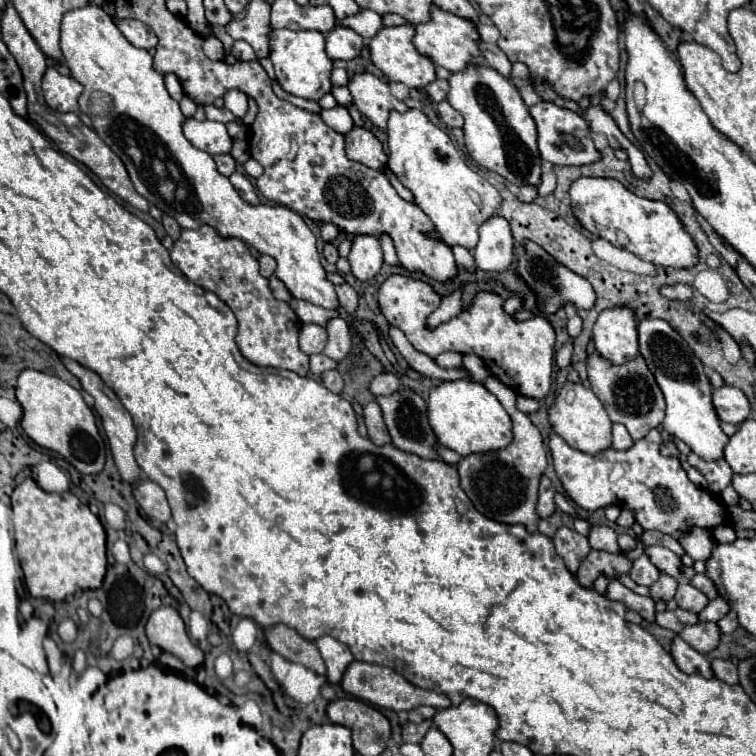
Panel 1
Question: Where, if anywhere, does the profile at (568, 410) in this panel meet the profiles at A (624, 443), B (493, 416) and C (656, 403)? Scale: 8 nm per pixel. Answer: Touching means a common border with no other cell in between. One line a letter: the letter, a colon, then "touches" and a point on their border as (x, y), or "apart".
A: touches (611, 434)
B: apart
C: touches (602, 403)

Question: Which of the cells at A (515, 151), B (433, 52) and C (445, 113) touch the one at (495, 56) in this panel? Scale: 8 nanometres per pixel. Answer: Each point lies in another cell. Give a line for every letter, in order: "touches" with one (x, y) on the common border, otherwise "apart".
A: touches (498, 72)
B: touches (482, 52)
C: apart

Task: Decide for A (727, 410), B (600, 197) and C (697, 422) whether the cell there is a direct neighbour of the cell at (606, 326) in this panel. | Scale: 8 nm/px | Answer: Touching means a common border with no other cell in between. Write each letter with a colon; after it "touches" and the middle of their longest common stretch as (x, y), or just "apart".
A: apart
B: apart
C: touches (638, 337)

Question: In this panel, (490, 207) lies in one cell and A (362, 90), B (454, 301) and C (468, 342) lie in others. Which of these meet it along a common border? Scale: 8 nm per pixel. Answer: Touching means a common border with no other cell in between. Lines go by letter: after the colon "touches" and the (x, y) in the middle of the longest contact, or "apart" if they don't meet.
A: touches (389, 114)
B: apart
C: apart

